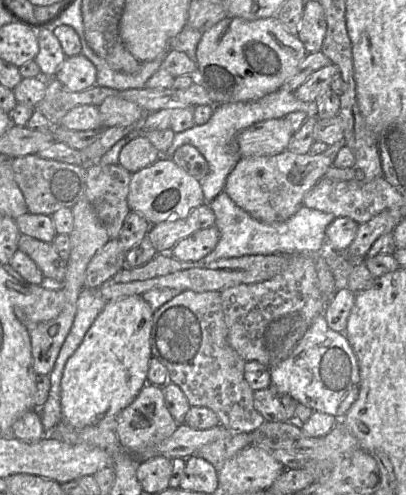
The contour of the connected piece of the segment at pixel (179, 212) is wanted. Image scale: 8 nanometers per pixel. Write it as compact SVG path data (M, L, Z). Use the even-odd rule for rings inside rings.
M159 157L151 165L132 173L127 202L131 211L143 216L151 225L183 218L205 203L199 181L168 157Z

